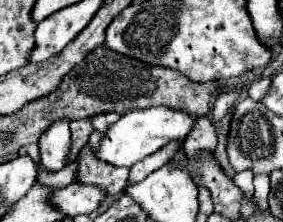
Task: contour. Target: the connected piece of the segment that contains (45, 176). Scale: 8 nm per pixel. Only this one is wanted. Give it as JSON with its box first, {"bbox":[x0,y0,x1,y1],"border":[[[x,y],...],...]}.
{"bbox":[36,161,76,189],"border":[[[76,161],[70,163],[66,169],[58,171],[58,173],[46,173],[40,167],[38,169],[38,177],[36,177],[36,183],[48,185],[50,189],[60,189],[60,187],[66,187],[66,185],[70,185],[74,181],[76,181]]]}

